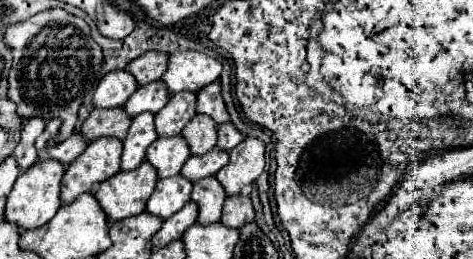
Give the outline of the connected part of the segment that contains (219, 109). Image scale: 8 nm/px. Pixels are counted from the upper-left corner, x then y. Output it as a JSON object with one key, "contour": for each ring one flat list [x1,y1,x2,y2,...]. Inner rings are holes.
{"contour":[[220,80,212,82,212,86,204,86,204,90,198,92,196,110,200,114,208,114,216,124,222,124,222,122,230,120,226,104,222,100,222,84,220,84]]}

